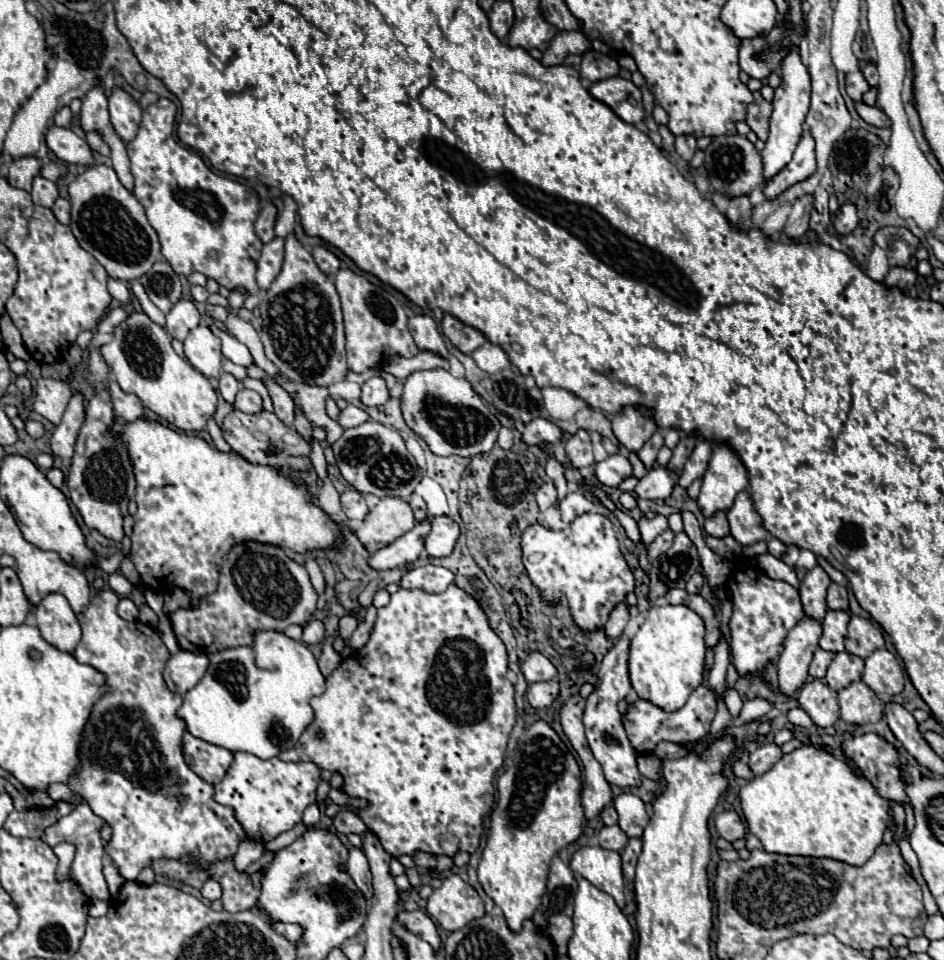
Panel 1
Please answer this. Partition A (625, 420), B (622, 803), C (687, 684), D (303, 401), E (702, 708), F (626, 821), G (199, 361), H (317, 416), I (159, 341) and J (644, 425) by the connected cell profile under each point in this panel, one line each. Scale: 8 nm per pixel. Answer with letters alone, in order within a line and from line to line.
A J
B F
C
D H
E
G
I

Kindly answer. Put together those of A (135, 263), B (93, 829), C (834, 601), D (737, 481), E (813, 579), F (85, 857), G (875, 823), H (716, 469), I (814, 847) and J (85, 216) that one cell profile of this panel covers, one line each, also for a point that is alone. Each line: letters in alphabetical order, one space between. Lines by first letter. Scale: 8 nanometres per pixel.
A J
B F
C
D H
E
G I

